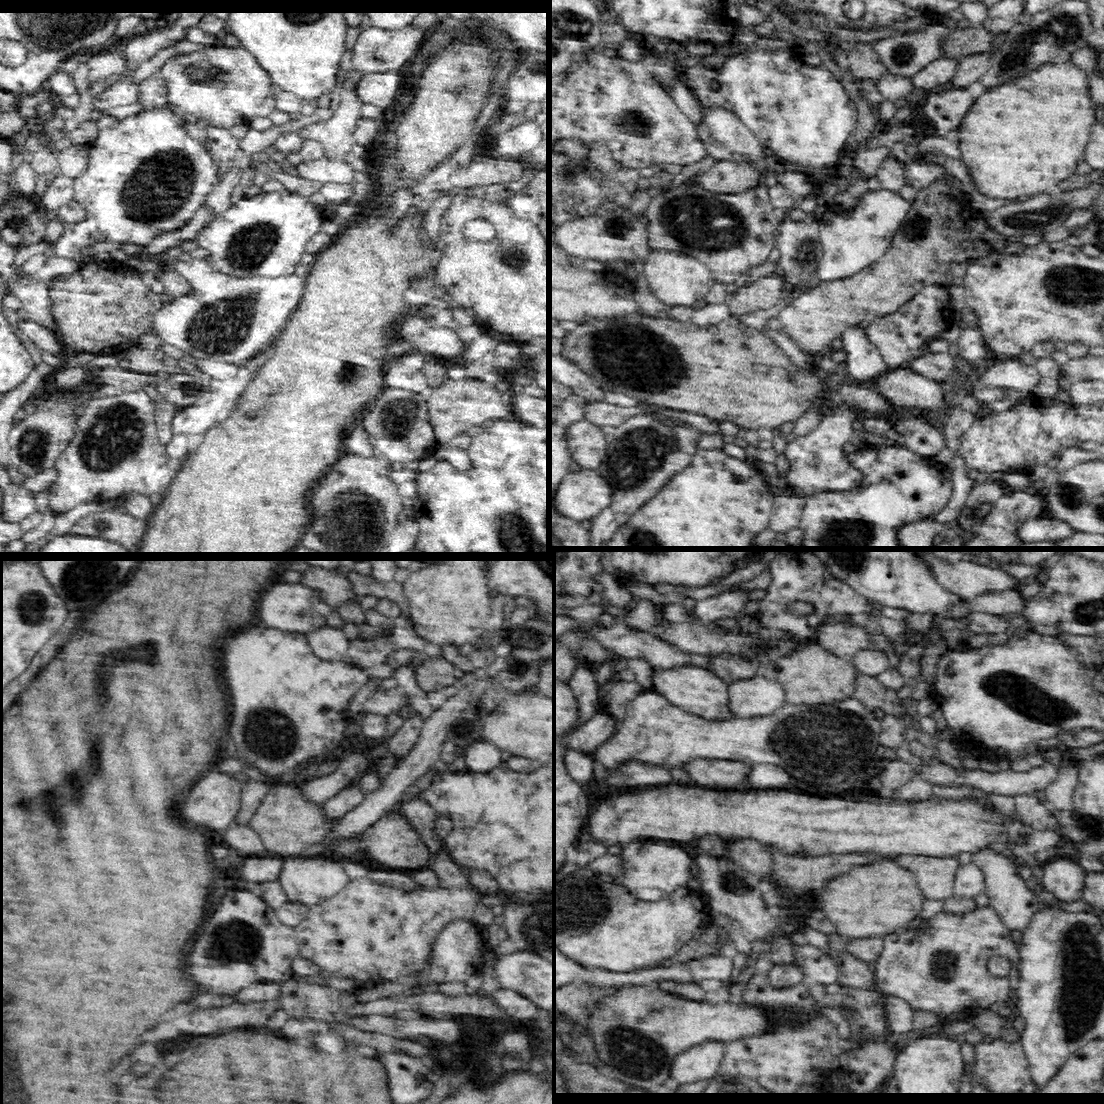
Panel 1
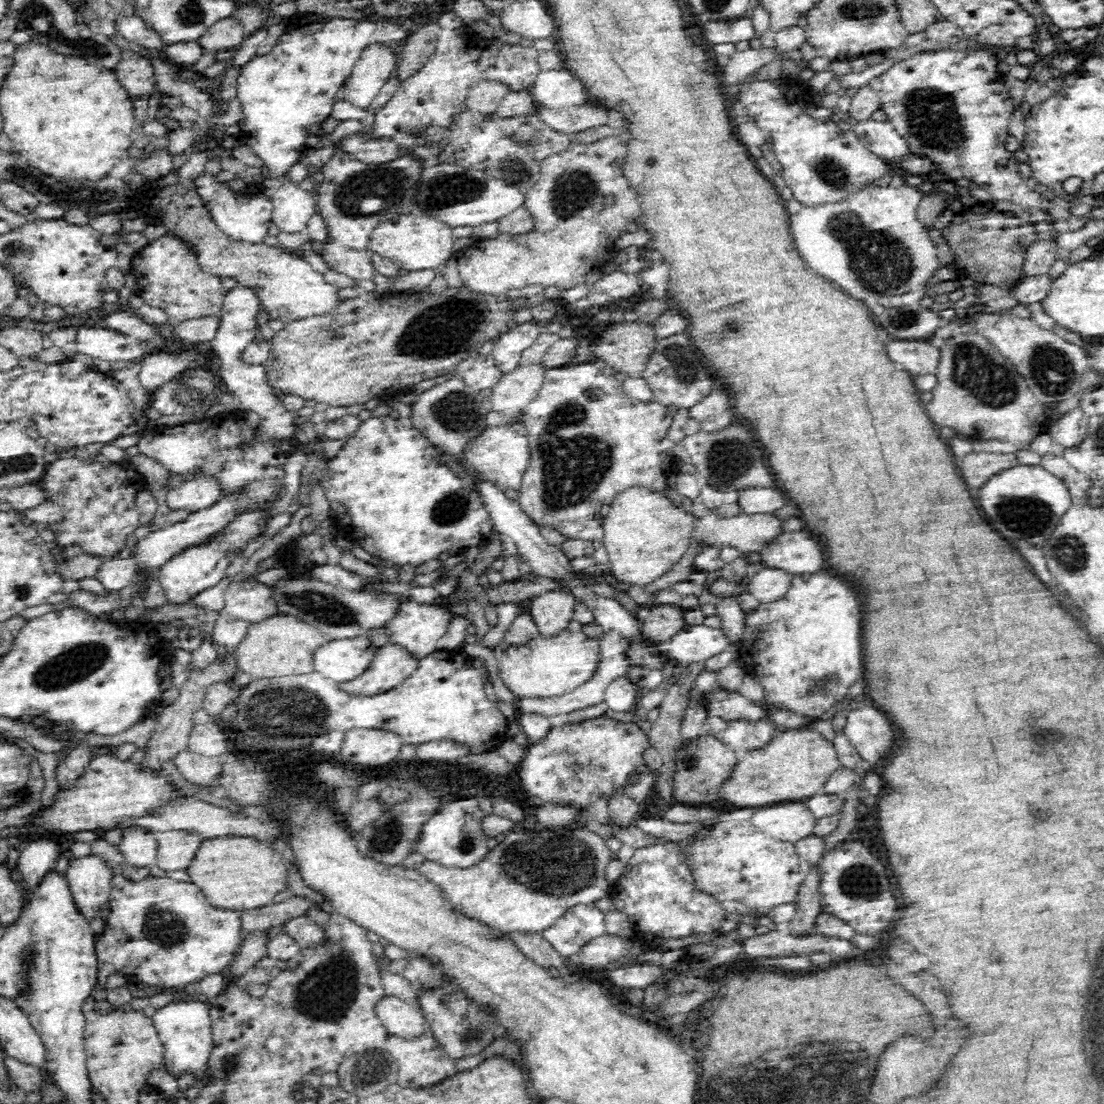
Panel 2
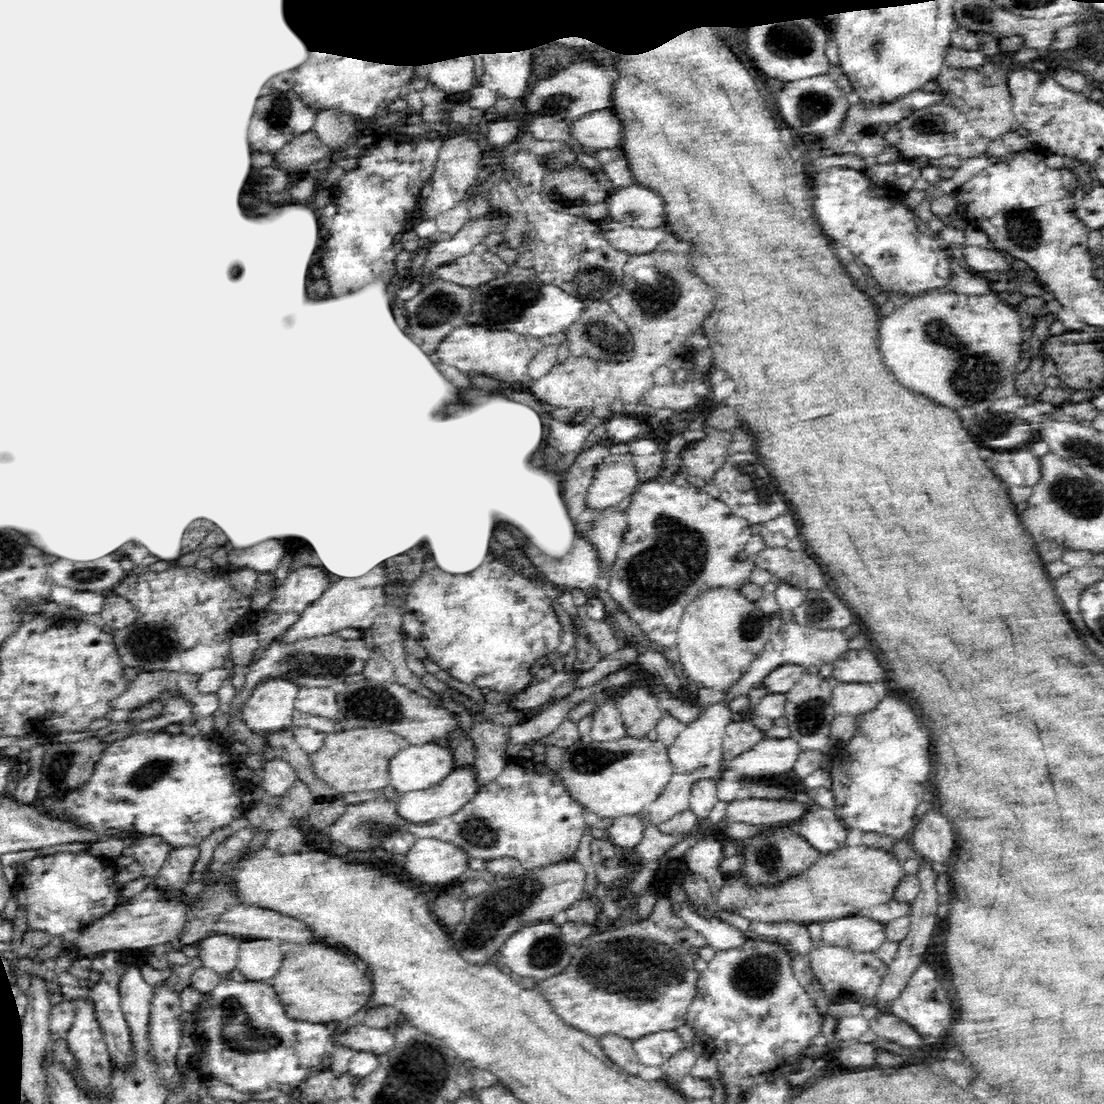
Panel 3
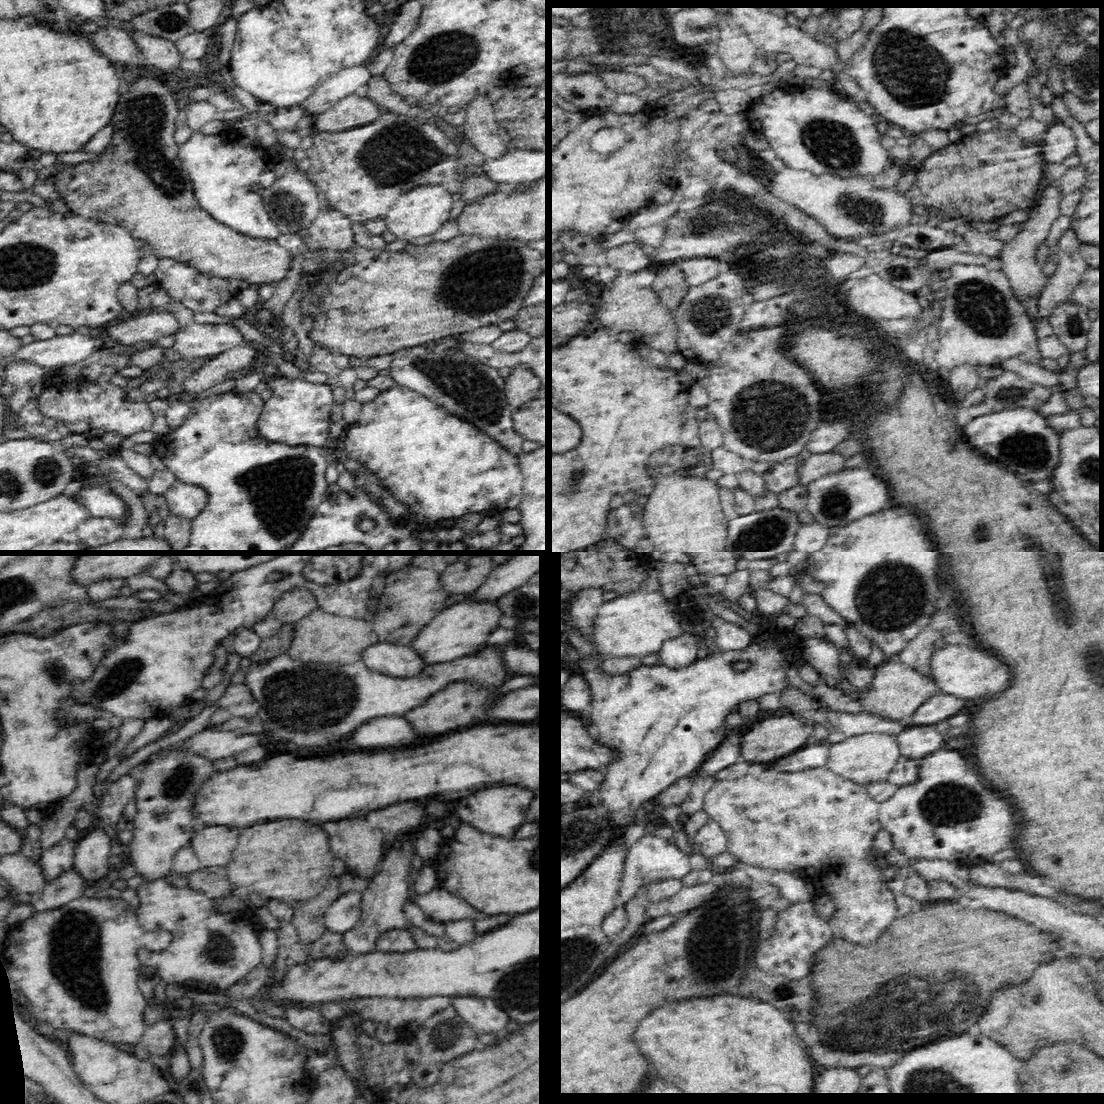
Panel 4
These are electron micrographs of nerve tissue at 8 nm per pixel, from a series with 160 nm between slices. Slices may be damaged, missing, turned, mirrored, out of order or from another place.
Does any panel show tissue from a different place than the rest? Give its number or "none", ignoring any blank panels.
none

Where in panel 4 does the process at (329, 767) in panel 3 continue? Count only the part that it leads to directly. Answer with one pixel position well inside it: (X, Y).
(320, 637)

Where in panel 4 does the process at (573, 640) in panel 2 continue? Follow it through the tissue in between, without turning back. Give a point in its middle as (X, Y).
(636, 623)

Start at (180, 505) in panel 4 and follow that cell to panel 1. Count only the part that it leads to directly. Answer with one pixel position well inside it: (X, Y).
(918, 538)

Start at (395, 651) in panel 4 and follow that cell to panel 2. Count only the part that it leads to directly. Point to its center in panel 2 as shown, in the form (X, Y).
(339, 660)

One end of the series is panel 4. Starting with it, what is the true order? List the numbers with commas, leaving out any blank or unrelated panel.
4, 1, 2, 3

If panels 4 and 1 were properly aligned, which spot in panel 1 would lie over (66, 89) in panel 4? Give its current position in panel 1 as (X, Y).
(1012, 118)

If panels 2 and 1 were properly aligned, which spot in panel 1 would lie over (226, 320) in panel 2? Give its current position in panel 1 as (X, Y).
(868, 355)

